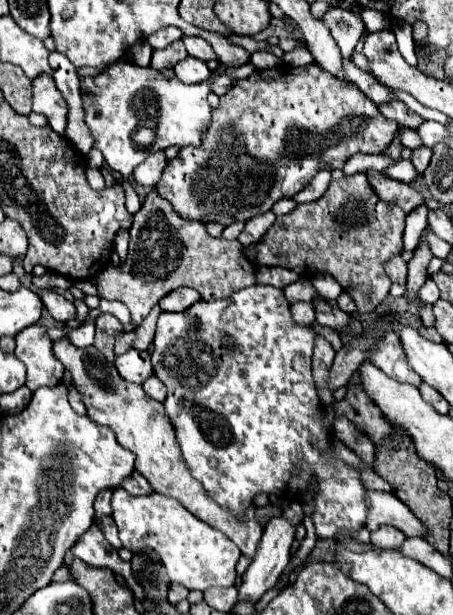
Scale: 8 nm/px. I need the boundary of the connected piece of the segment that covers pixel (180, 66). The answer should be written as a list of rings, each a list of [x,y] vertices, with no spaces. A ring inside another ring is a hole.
[[[187,57],[187,59],[179,61],[173,69],[175,69],[177,79],[183,83],[201,83],[201,81],[209,79],[209,75],[211,75],[209,67],[195,57]]]

